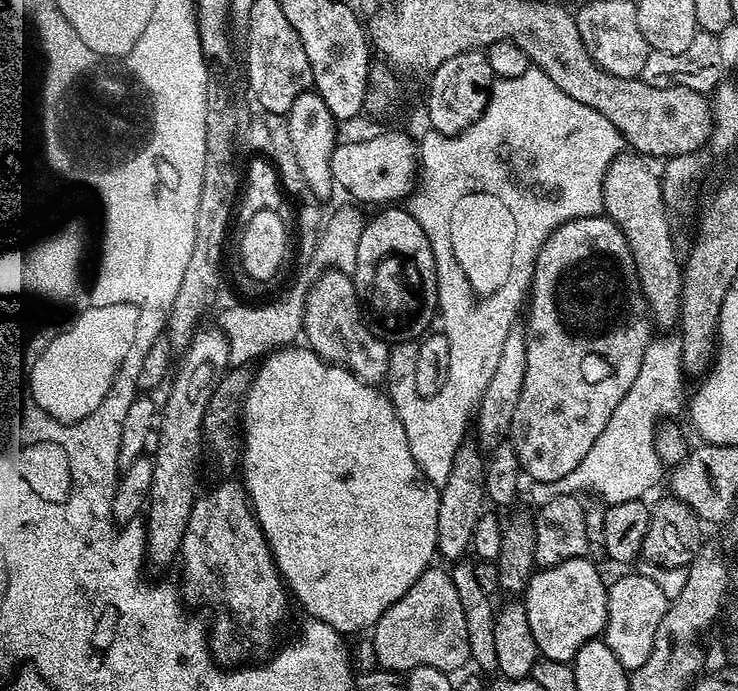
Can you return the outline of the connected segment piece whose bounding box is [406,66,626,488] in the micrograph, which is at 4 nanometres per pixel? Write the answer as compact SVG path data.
M530 66L526 70L526 74L522 74L518 78L497 79L493 83L484 112L459 136L444 136L440 132L431 130L425 132L424 141L421 139L418 144L418 187L411 196L407 197L406 207L423 226L429 237L435 238L438 244L438 239L440 239L439 247L448 248L449 254L452 255L452 261L449 264L441 263L438 268L438 300L442 305L442 312L444 308L442 332L450 342L450 374L446 378L446 386L442 386L442 390L438 394L426 396L428 404L420 404L420 408L416 408L416 420L412 420L412 424L408 424L406 438L410 442L414 462L418 462L424 476L431 484L441 488L449 480L450 470L453 469L454 464L454 454L458 452L465 439L464 431L467 428L469 431L470 417L477 411L480 396L490 386L490 380L494 378L494 372L498 370L498 362L502 359L502 350L506 346L508 335L517 327L516 315L519 312L521 315L522 309L525 307L526 297L532 287L532 272L536 268L536 256L540 252L540 247L547 242L551 232L558 230L566 222L587 216L598 216L604 212L604 178L608 174L608 169L625 151L626 145L623 136L614 126L614 122L606 122L606 118L602 118L602 114L598 114L598 110L590 110L590 106L582 106L582 102L574 102L574 98L570 98L570 94L562 94L562 90L558 90L558 86L554 86L554 82L550 82L550 78L546 78L543 70L535 66Z

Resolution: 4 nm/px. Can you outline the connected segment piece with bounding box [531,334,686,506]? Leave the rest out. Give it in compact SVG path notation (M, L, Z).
M662 334L648 341L642 360L642 370L634 386L622 398L598 442L582 458L582 462L566 478L553 484L533 483L533 505L550 502L555 496L570 496L580 492L596 492L605 505L630 502L647 497L647 492L660 480L662 465L656 449L656 426L663 412L672 412L679 406L676 395L684 388L686 373L682 368L682 338L678 334Z

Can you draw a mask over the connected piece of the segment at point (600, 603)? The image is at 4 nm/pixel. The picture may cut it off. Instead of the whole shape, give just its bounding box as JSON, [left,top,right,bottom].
[522,556,608,662]

